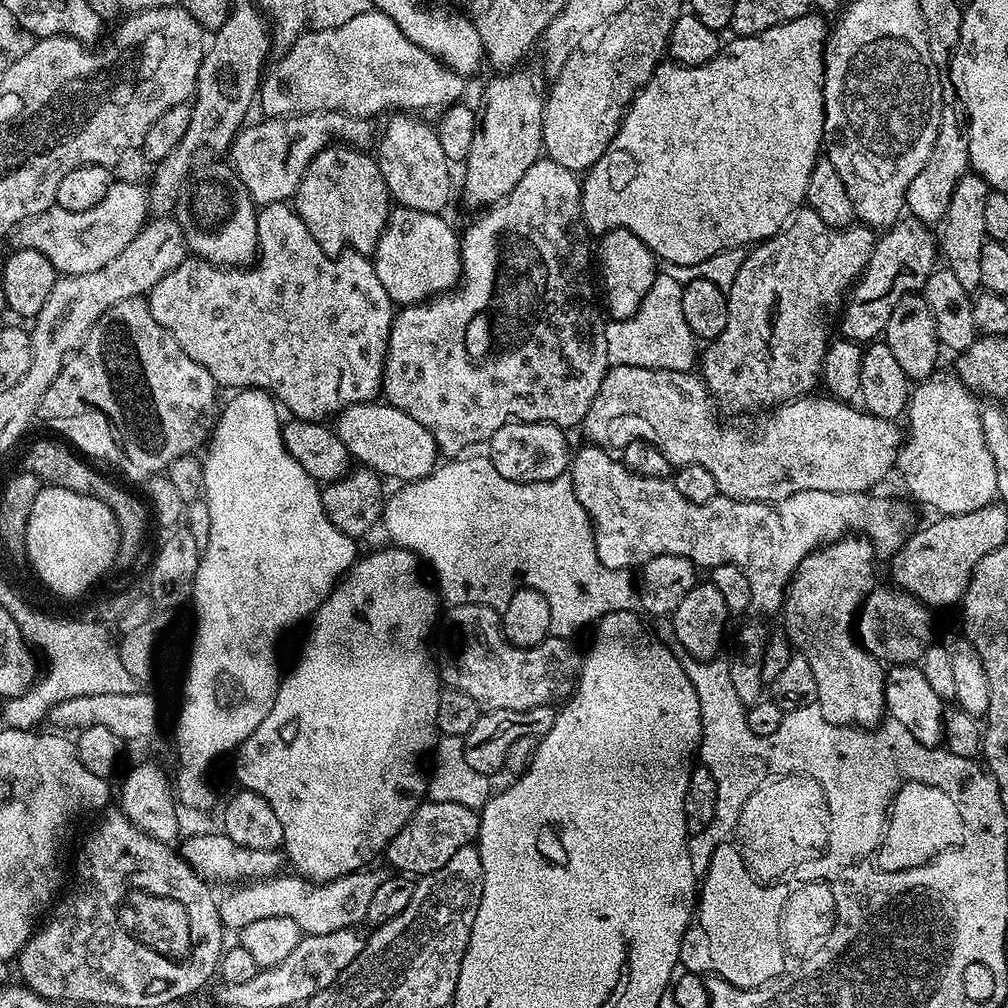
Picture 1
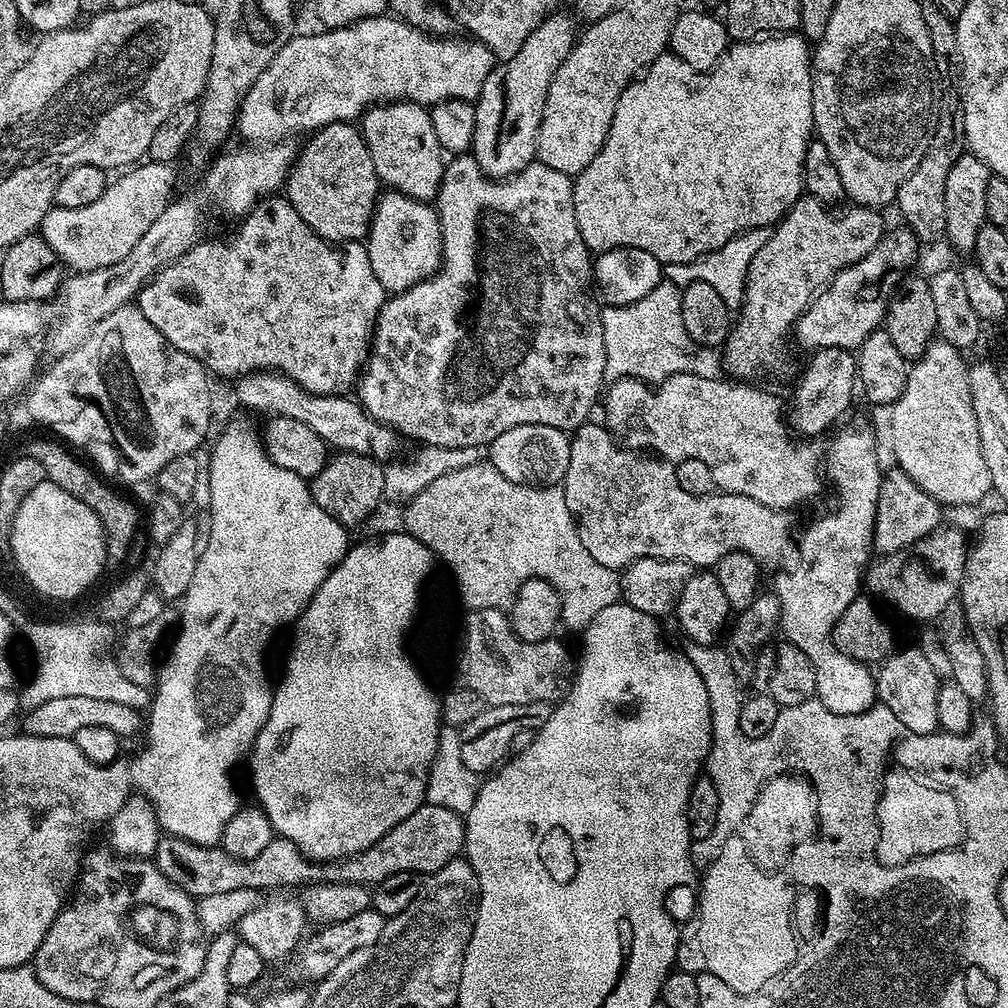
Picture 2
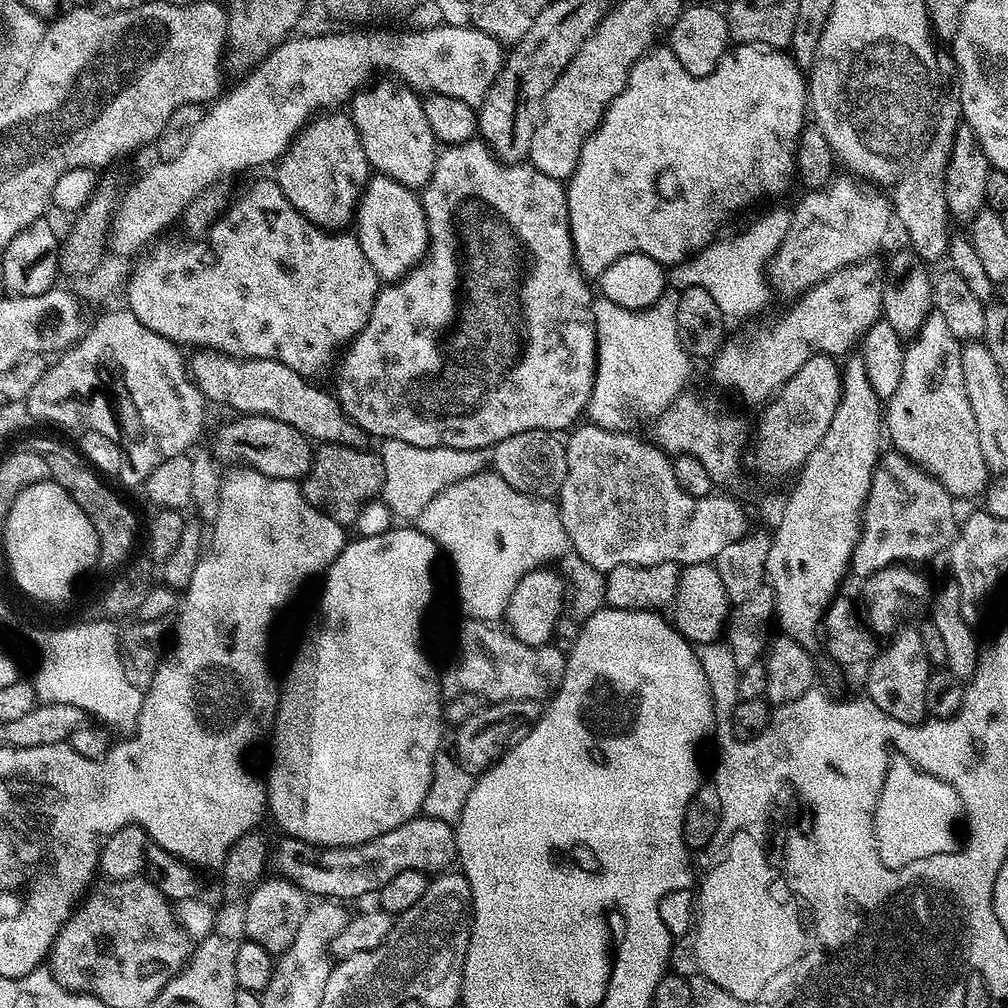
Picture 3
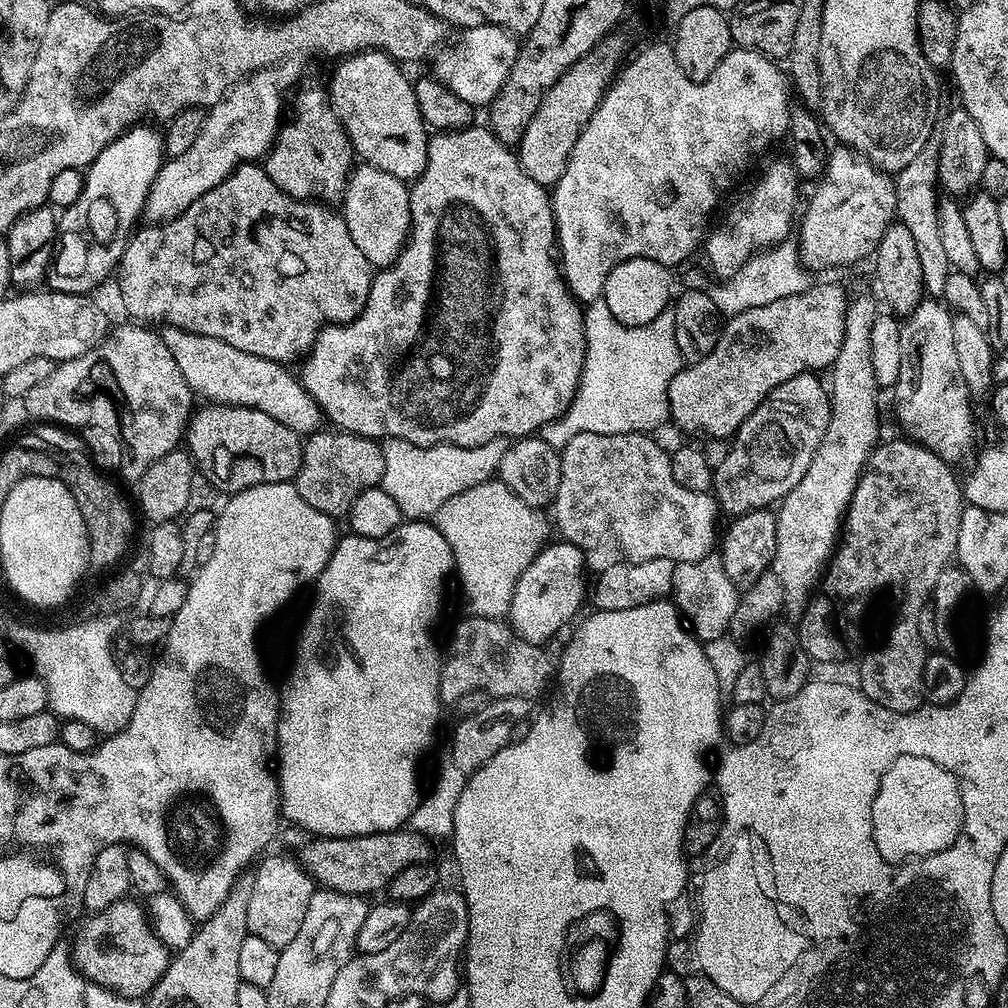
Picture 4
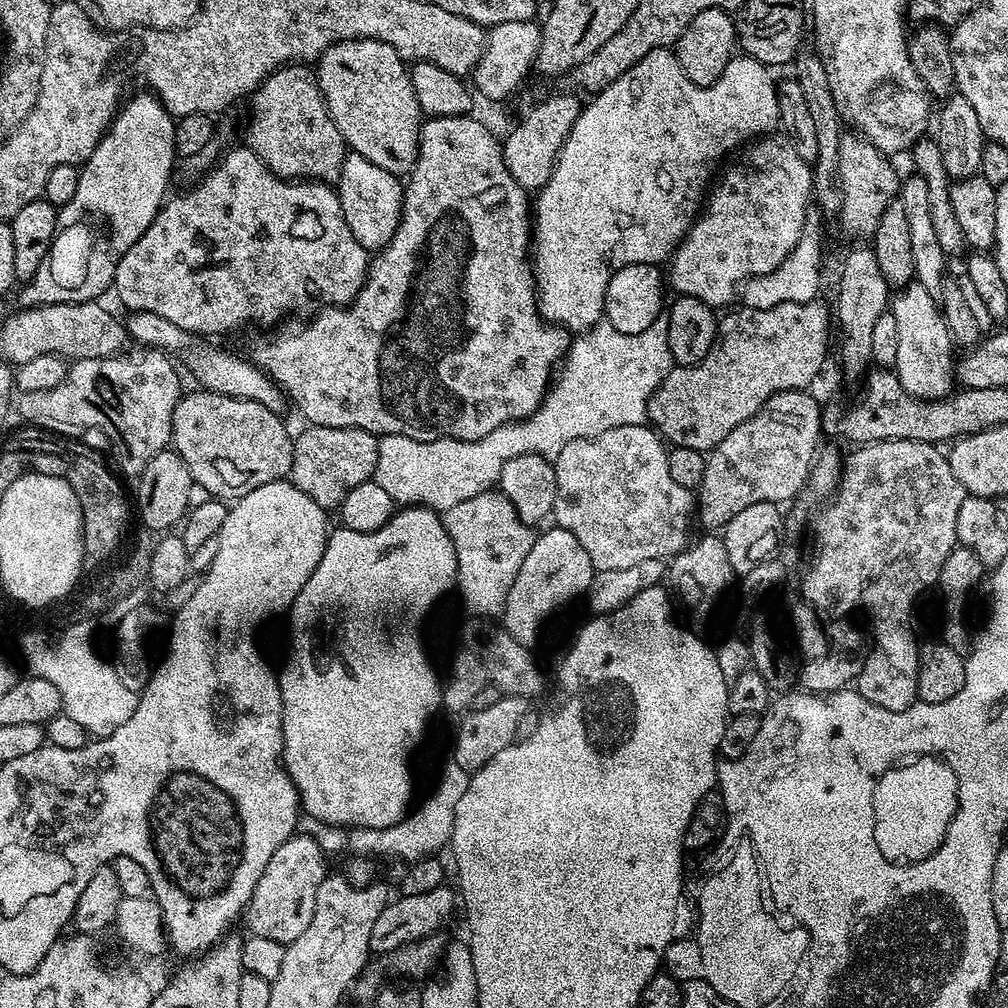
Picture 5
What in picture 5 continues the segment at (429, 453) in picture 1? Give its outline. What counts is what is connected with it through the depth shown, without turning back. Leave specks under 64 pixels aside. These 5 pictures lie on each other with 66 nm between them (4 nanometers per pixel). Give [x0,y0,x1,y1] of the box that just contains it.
[124,311,288,415]

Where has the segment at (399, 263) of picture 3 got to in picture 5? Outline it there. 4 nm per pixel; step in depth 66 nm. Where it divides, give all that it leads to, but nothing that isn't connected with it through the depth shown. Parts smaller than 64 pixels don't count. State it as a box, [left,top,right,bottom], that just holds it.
[336,151,404,250]

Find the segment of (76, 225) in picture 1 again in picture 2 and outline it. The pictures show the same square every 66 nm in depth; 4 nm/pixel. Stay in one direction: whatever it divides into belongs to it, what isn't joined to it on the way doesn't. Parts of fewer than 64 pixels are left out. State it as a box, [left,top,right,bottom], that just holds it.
[39,163,176,272]

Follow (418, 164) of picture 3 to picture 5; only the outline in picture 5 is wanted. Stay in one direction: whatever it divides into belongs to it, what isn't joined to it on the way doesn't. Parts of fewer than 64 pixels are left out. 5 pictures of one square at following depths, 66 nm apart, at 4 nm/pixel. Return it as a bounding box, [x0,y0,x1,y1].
[314,40,422,177]

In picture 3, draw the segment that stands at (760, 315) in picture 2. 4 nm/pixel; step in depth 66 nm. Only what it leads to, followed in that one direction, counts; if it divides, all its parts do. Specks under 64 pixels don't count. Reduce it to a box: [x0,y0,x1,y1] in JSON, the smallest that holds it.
[767,175,894,298]

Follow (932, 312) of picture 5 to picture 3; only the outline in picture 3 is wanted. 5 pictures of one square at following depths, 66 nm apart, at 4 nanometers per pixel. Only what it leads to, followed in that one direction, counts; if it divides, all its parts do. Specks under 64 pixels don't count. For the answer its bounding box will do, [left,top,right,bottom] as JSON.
[886,311,990,498]

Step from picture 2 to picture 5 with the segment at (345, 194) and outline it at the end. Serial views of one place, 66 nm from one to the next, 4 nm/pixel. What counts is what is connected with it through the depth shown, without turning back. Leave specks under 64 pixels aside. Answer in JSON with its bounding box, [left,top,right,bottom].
[243,62,346,182]

